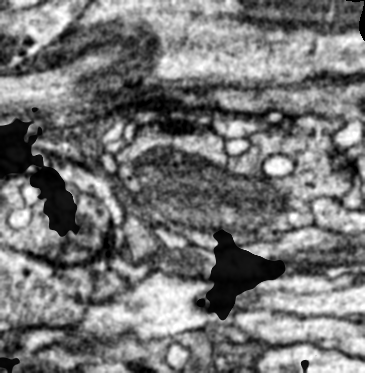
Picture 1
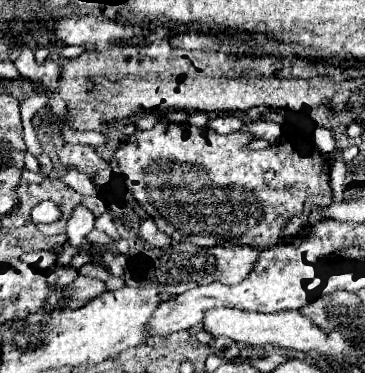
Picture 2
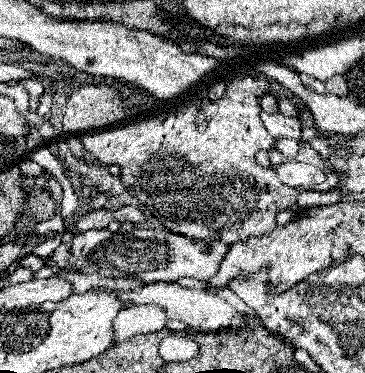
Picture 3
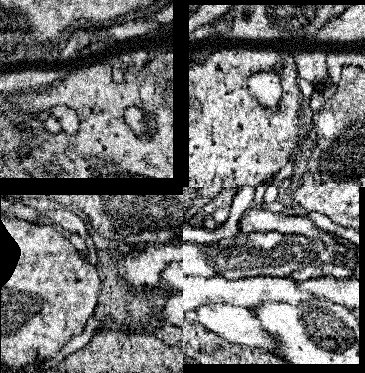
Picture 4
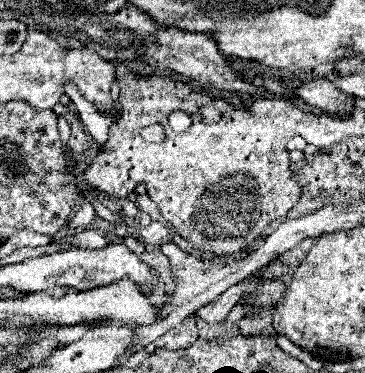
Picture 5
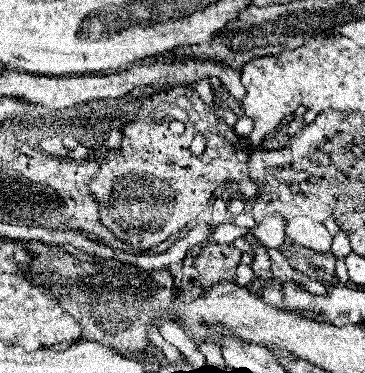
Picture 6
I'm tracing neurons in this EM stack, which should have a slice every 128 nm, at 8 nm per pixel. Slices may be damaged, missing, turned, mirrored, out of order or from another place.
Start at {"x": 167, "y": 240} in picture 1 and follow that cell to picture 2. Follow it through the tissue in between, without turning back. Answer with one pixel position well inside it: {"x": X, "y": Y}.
{"x": 152, "y": 236}

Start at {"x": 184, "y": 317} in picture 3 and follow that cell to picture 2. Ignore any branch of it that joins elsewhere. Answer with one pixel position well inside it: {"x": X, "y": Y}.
{"x": 290, "y": 330}

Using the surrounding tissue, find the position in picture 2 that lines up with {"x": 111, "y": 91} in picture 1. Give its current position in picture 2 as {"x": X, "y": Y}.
{"x": 116, "y": 93}

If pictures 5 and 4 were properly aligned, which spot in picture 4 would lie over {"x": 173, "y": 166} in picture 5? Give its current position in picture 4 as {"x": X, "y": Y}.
{"x": 202, "y": 163}

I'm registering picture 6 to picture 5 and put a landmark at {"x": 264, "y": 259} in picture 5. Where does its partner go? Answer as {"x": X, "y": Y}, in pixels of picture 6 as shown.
{"x": 100, "y": 259}

